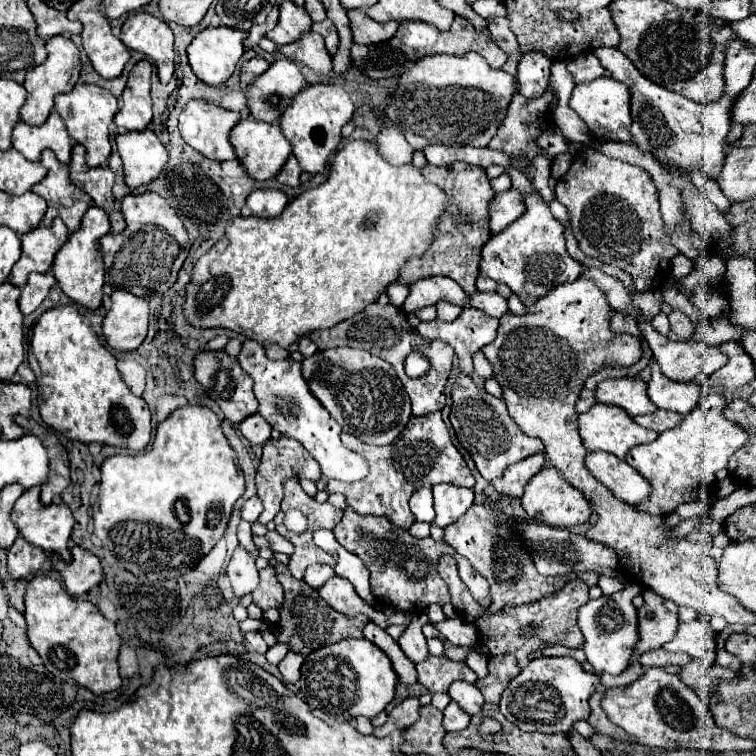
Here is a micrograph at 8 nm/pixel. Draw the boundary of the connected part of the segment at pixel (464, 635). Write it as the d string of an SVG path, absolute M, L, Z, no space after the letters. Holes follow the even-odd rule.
M455 617L455 619L447 619L443 623L439 623L439 631L443 633L443 637L447 641L451 641L453 645L457 647L473 647L475 641L477 641L477 631L471 623L463 621L461 617ZM447 621L451 621L451 631L447 627Z

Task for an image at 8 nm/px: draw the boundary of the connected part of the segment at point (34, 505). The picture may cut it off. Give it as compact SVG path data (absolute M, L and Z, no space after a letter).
M33 487L33 489L27 489L15 503L13 511L11 511L11 519L13 523L17 525L19 533L31 543L31 545L37 545L41 547L43 551L47 553L59 553L65 561L71 559L71 551L69 551L69 545L71 545L71 531L73 531L73 525L75 525L75 519L73 519L73 513L71 509L61 503L61 505L43 505L39 501L39 487Z

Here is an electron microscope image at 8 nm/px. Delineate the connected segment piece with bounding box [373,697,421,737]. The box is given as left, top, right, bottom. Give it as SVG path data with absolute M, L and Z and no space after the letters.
M407 697L403 703L399 703L391 713L389 713L389 719L383 727L375 729L373 735L377 737L385 737L389 735L391 731L395 729L405 729L409 725L413 725L417 719L419 719L419 699L417 697Z

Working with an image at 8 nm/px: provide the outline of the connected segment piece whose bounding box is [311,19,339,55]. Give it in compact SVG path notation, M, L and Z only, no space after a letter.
M325 19L325 21L321 21L321 23L313 23L311 29L317 31L317 33L325 39L325 45L327 45L329 55L335 55L337 45L339 45L339 37L337 37L337 29L333 27L333 21L331 21L331 19Z

